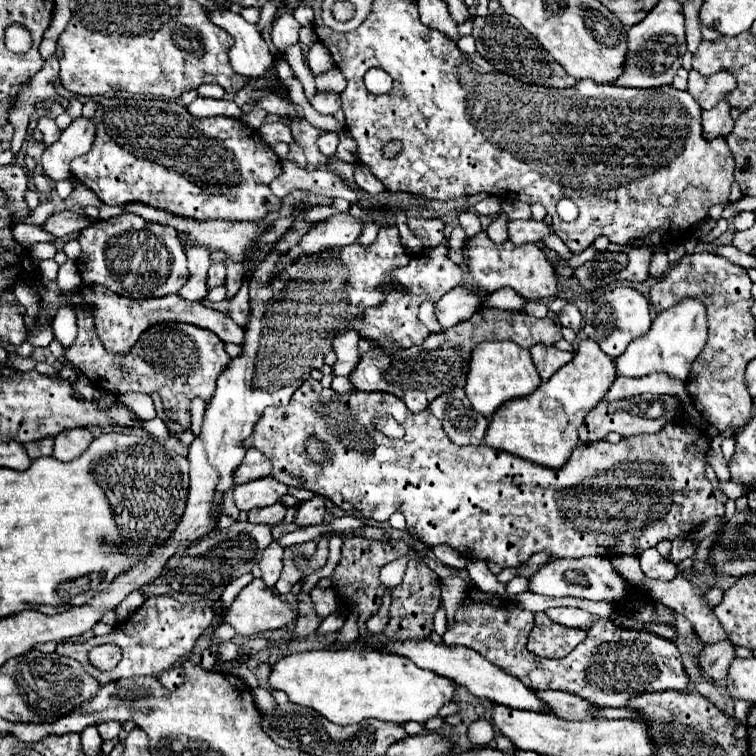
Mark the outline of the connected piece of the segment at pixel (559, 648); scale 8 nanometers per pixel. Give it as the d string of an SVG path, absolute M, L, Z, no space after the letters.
M543 614L543 624L533 626L527 648L529 652L543 658L565 658L583 638L583 630L567 628L563 624L549 620L549 616Z

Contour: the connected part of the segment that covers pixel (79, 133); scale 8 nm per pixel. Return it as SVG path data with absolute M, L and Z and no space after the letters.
M75 118L59 136L59 140L45 148L41 164L51 180L69 178L69 162L91 150L95 142L95 122L89 118Z

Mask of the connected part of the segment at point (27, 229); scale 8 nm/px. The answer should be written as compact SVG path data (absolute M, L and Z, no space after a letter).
M17 224L15 236L21 244L27 244L27 248L35 242L55 242L57 240L57 236L49 234L43 226L37 226L37 224Z

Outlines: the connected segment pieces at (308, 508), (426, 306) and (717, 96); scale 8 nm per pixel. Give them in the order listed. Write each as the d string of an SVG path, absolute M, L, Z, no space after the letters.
M313 496L311 500L303 502L297 510L297 516L295 516L295 522L299 526L309 526L309 524L319 524L323 518L325 518L325 498L323 496Z
M423 300L421 308L419 308L419 320L429 328L429 332L439 332L439 330L443 330L443 328L435 322L435 314L433 314L433 304L431 304L431 300L429 300L429 302Z
M689 72L689 92L699 102L703 110L713 108L719 100L723 100L735 88L735 78L727 72L719 72L715 76L701 76L701 72Z

